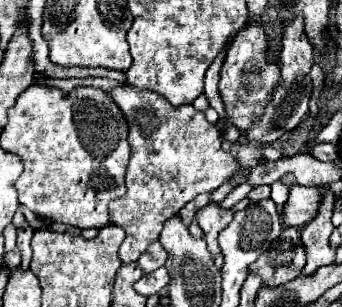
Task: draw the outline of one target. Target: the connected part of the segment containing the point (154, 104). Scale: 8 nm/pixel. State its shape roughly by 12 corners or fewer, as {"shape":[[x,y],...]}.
{"shape":[[130,84],[126,194],[110,224],[124,264],[164,220],[240,166],[194,106]]}

